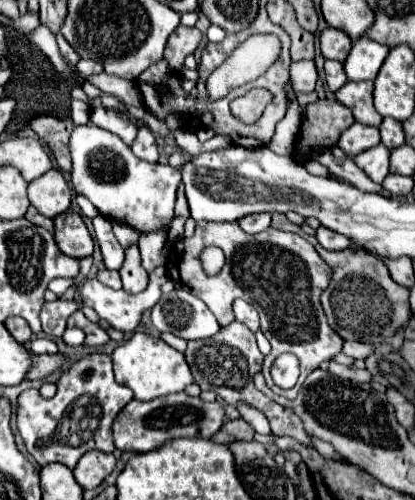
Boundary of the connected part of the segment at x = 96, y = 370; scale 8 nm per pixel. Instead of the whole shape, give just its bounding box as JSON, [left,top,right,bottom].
[17,353,133,469]

